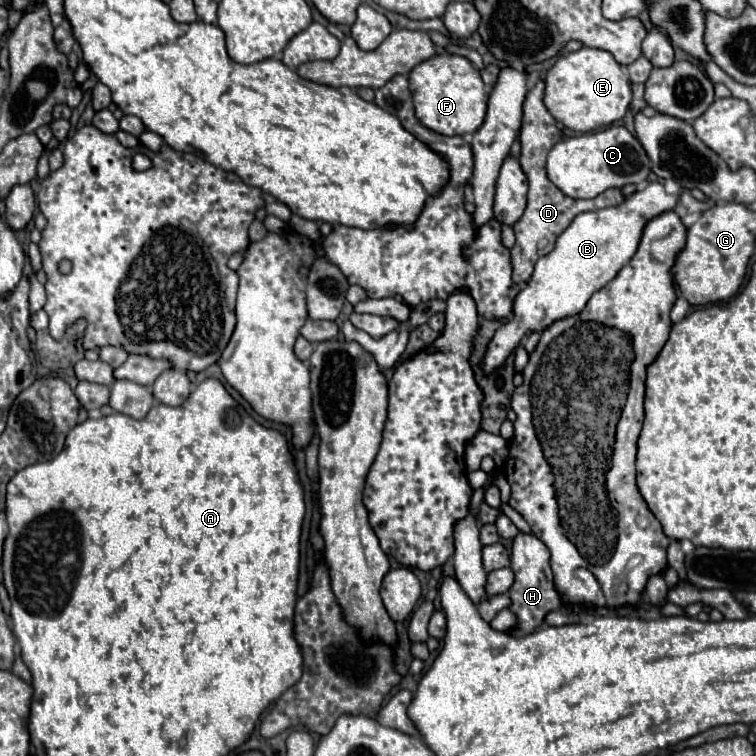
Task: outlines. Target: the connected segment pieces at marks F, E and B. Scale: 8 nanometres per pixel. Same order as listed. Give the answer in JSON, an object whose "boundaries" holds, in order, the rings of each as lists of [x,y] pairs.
{"boundaries":[[[[436,54],[420,62],[408,76],[410,92],[414,98],[416,118],[430,130],[444,136],[460,136],[476,132],[486,116],[488,90],[480,78],[480,72],[464,56]]],[[[584,46],[578,52],[568,52],[560,56],[546,74],[544,104],[560,124],[574,132],[592,132],[622,120],[630,106],[630,98],[630,78],[624,66],[606,50]]],[[[648,182],[648,186],[636,190],[618,206],[578,214],[574,222],[558,236],[554,250],[536,262],[534,274],[514,298],[512,318],[502,324],[488,342],[486,354],[480,362],[484,374],[492,374],[502,368],[528,332],[542,332],[558,318],[568,318],[582,312],[590,296],[608,284],[618,270],[630,262],[640,244],[644,224],[666,210],[674,210],[676,202],[678,196],[666,194],[660,182]]]]}

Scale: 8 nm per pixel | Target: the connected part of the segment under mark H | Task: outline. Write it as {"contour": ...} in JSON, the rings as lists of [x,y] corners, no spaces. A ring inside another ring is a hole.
{"contour":[[[518,532],[514,536],[512,566],[510,568],[516,574],[516,580],[514,580],[512,588],[508,590],[508,594],[512,598],[510,610],[518,616],[518,626],[512,628],[512,634],[526,636],[526,634],[532,634],[544,622],[544,616],[550,610],[562,608],[562,600],[554,588],[554,578],[552,578],[552,570],[550,570],[550,552],[536,536],[524,534],[524,532]]]}

